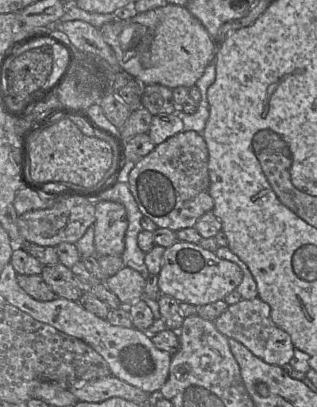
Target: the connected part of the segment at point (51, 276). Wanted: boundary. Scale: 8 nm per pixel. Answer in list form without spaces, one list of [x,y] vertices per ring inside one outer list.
[[[60,262],[44,265],[41,276],[60,298],[78,301],[84,293],[72,271]]]

